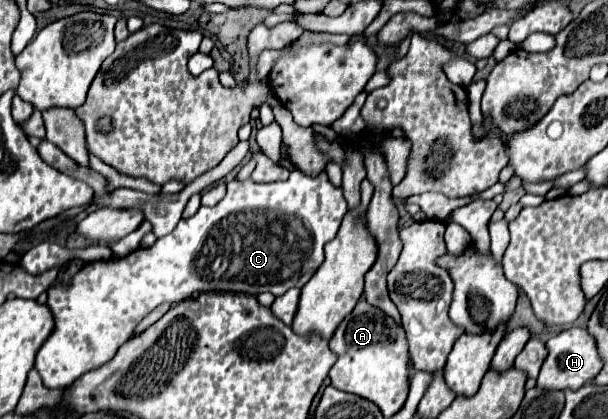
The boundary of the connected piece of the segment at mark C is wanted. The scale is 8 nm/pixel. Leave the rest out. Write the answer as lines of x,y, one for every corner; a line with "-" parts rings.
294,170
286,182
270,184
232,180
226,196
216,206
200,206
192,218
182,218
178,226
168,236
158,238
154,246
138,248
124,258
88,262
72,276
68,286
54,280
46,290
46,304
52,308
54,330
46,344
36,352
36,370
40,372
44,386
68,388
84,372
100,368
112,360
116,350
132,336
136,324
162,302
176,304
190,298
194,292
210,290
246,294
272,292
274,296
280,296
292,286
302,288
324,262
324,244
336,236
344,214
346,200
342,188
334,188
326,172
312,178

